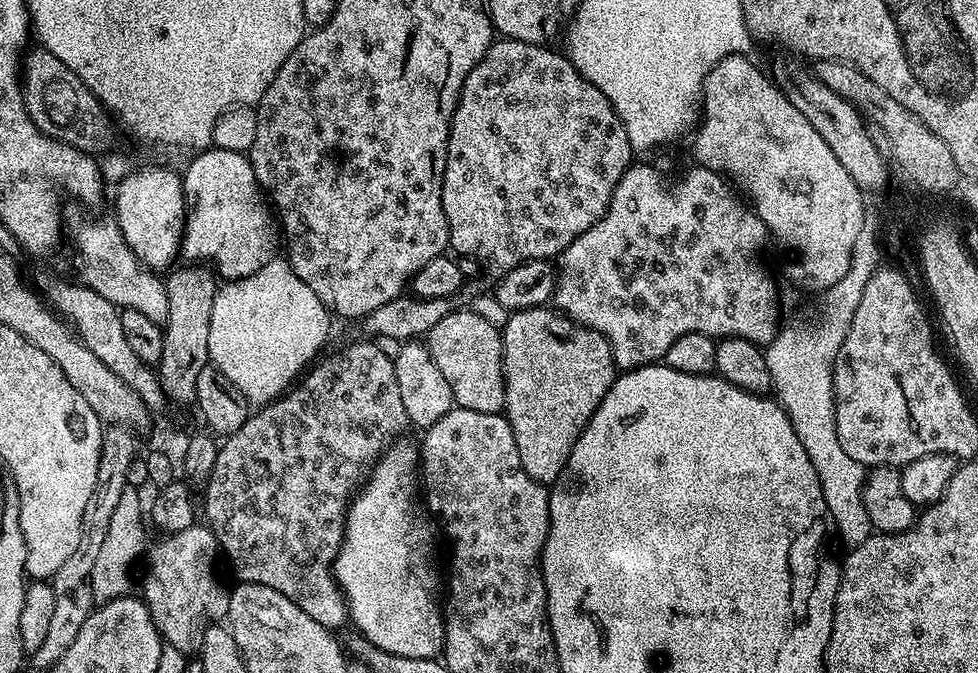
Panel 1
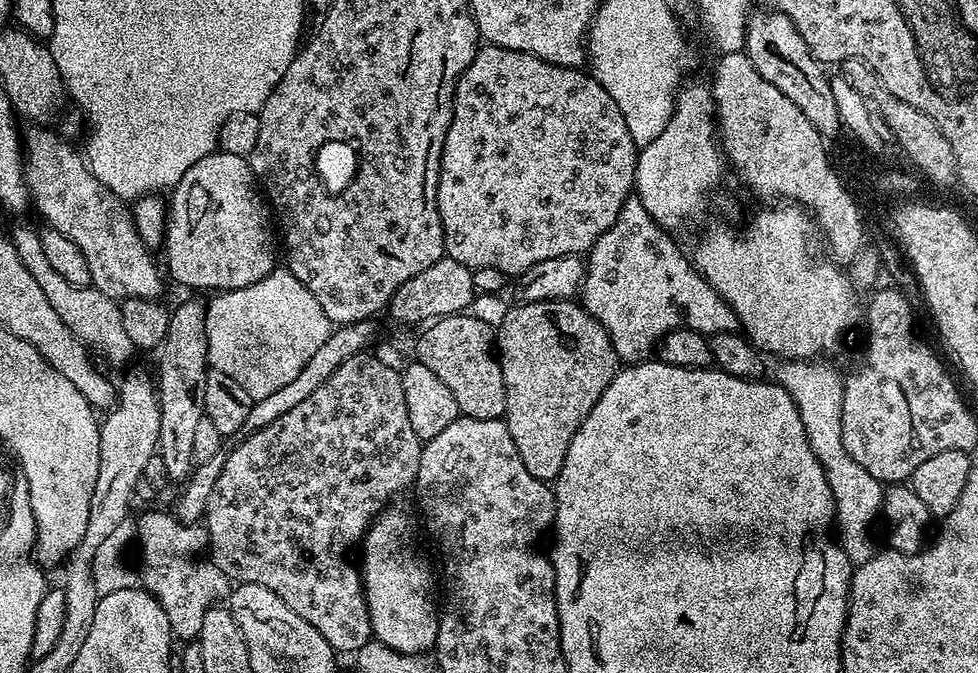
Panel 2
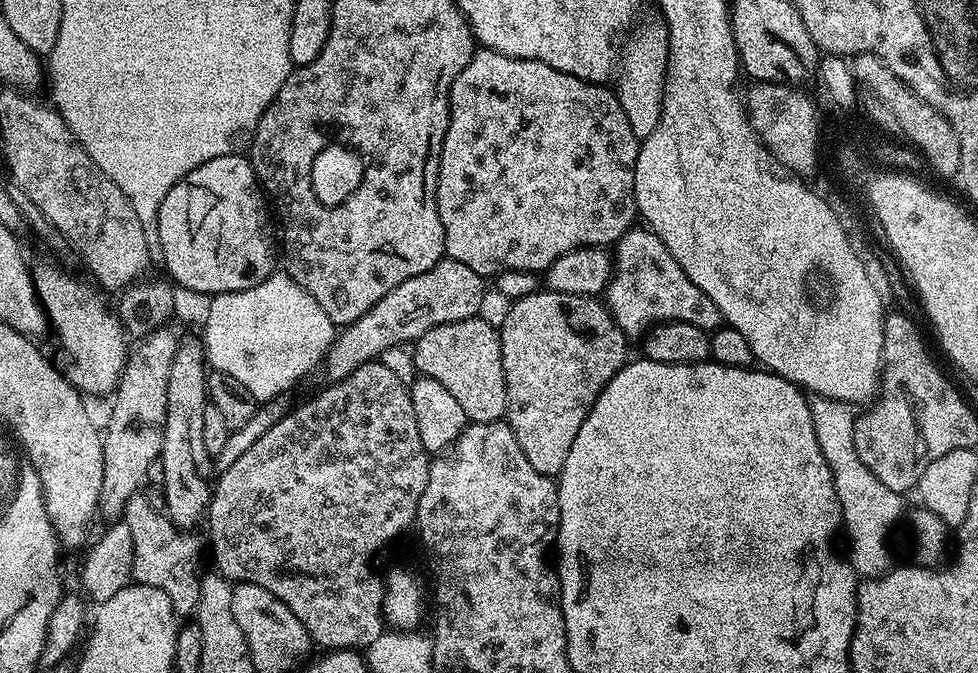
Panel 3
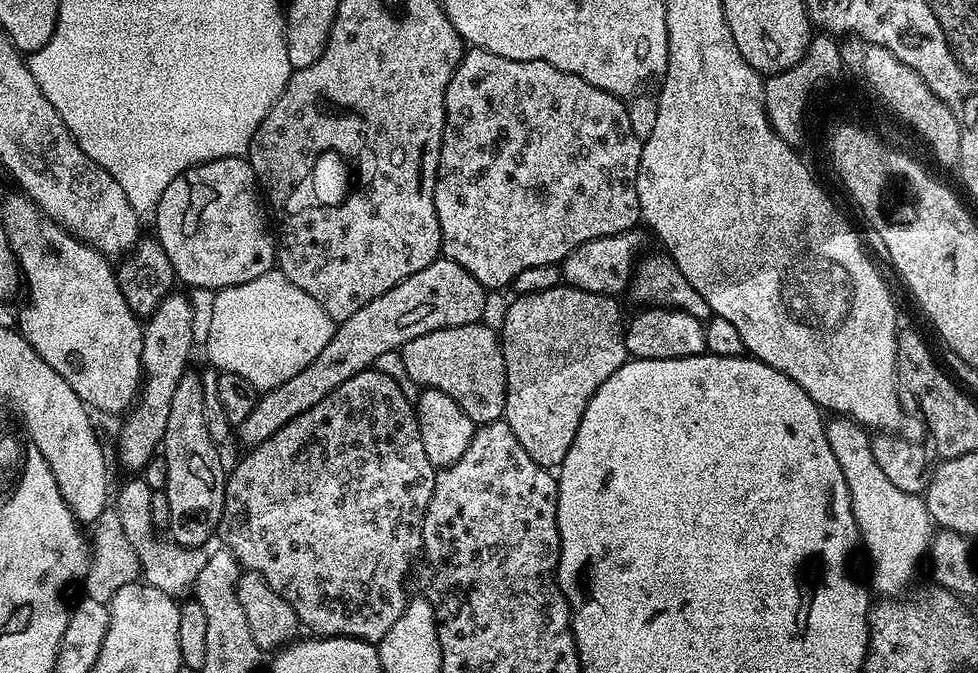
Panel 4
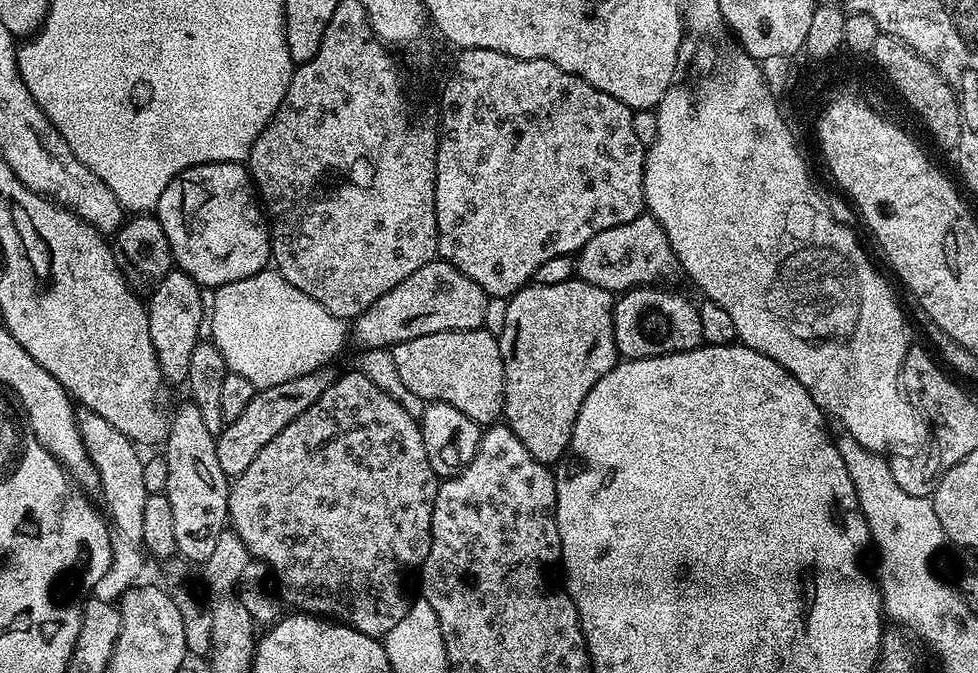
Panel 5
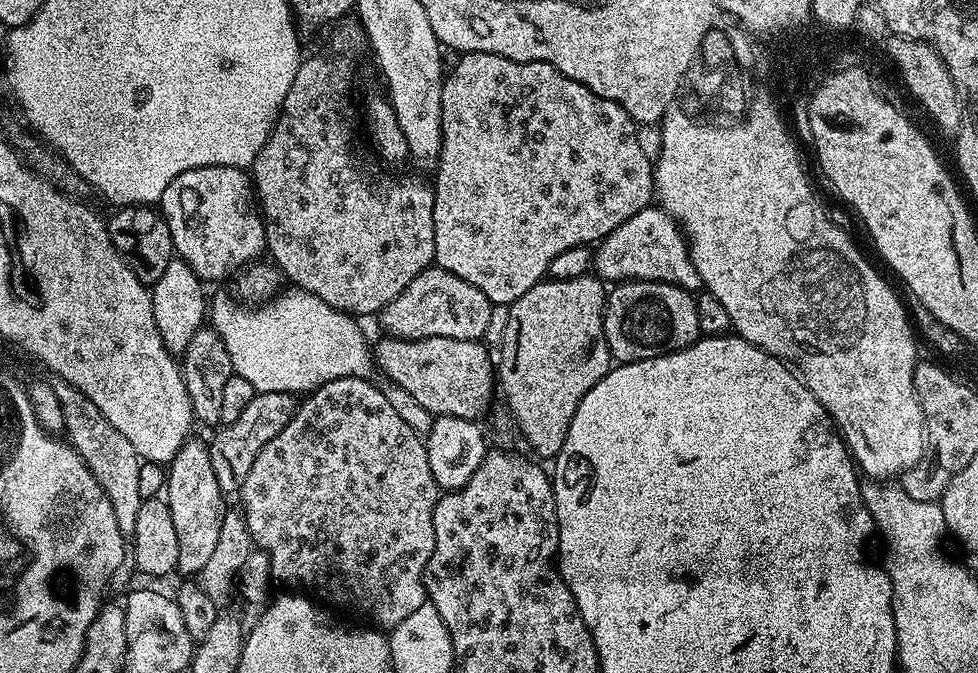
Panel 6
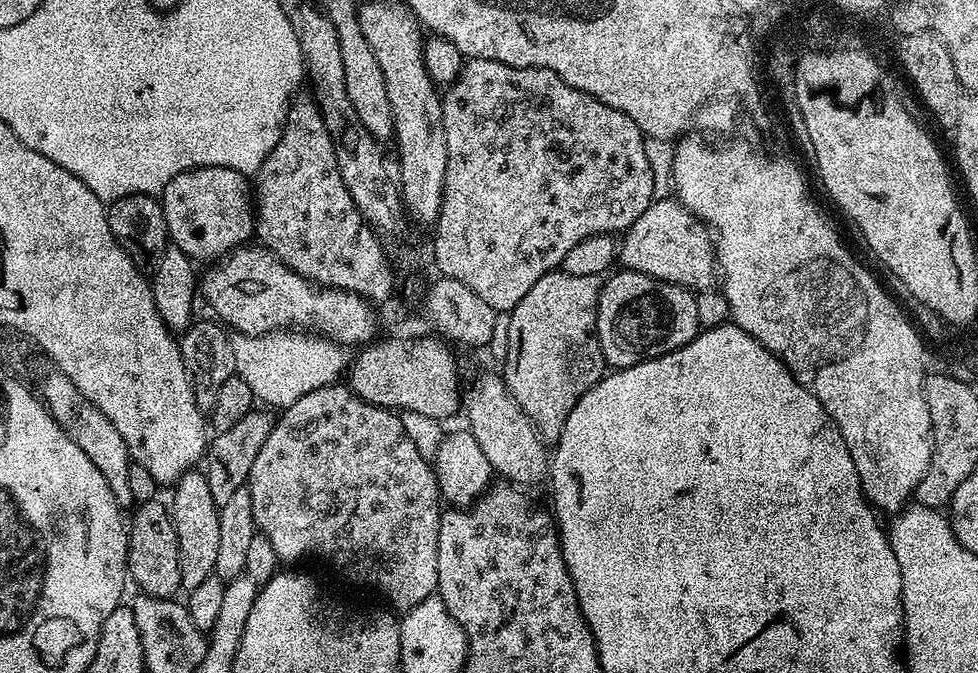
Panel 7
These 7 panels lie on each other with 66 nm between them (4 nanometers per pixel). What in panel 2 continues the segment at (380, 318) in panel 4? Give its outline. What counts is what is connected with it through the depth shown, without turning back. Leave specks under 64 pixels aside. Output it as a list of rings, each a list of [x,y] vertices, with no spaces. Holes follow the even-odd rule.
[[[443,256],[441,260],[434,262],[434,266],[426,266],[422,274],[414,274],[410,282],[396,291],[390,301],[390,313],[400,324],[420,324],[419,326],[440,320],[444,316],[467,313],[472,307],[472,299],[478,294],[472,271],[462,262],[454,262],[454,258]]]

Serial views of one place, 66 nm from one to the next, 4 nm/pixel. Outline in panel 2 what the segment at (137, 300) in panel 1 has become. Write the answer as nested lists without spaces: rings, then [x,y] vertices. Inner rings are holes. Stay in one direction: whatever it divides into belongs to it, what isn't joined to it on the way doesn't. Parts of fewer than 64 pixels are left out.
[[[32,126],[29,129],[29,132],[25,131],[22,136],[22,151],[24,182],[28,186],[31,203],[52,223],[54,231],[61,232],[80,251],[80,256],[88,267],[91,286],[117,302],[130,298],[154,300],[163,297],[165,277],[162,275],[161,265],[160,268],[156,265],[155,258],[148,253],[151,252],[149,245],[142,242],[132,221],[129,205],[106,186],[102,186],[98,178],[94,178],[81,149],[79,152],[72,145],[75,143],[69,142],[59,131],[48,126]]]

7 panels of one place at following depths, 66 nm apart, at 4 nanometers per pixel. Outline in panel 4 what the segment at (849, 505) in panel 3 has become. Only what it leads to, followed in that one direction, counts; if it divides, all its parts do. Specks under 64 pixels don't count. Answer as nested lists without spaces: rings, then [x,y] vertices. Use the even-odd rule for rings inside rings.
[[[832,418],[825,423],[826,442],[838,458],[838,467],[846,478],[850,490],[850,506],[854,510],[854,522],[860,531],[862,552],[868,555],[872,567],[870,584],[884,598],[896,598],[912,584],[920,559],[925,559],[928,544],[932,541],[934,525],[923,495],[916,492],[903,492],[882,474],[878,462],[874,462],[872,443],[867,431],[855,420]]]

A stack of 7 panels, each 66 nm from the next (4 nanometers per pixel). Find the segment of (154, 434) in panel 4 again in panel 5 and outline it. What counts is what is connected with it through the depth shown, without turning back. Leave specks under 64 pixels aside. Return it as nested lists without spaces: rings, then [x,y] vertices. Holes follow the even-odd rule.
[[[174,268],[149,295],[151,298],[148,298],[146,307],[150,322],[150,340],[154,345],[160,372],[169,385],[183,385],[187,381],[190,355],[194,346],[200,342],[200,326],[202,324],[203,327],[206,316],[206,304],[202,302],[201,293],[203,291],[196,280]]]

